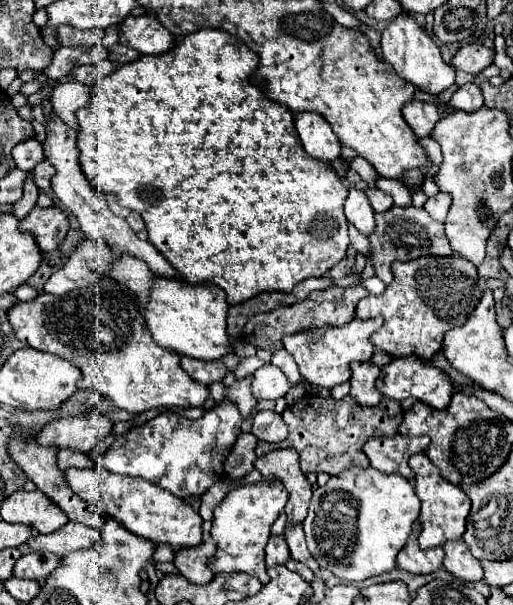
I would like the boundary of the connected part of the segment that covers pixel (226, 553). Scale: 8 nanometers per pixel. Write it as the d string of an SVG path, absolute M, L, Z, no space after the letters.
M257 482L231 490L213 510L211 536L217 552L209 562L213 572L245 572L255 576L261 584L269 582L267 566L263 560L265 544L271 536L271 524L277 520L287 504L287 490L279 482Z

